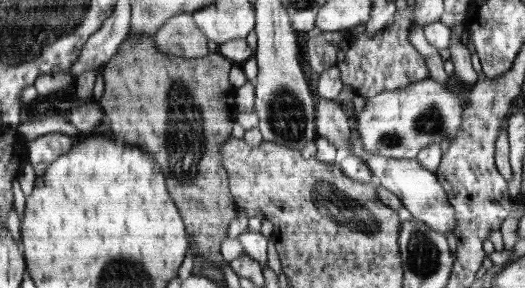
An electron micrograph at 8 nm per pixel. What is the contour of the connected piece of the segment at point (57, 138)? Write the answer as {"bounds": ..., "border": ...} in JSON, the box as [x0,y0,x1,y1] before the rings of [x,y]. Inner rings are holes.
{"bounds":[24,133,74,166],"border":[[[48,133],[27,141],[24,149],[27,150],[28,163],[32,166],[38,163],[49,165],[56,161],[59,155],[71,151],[74,141],[73,137],[61,133]]]}

